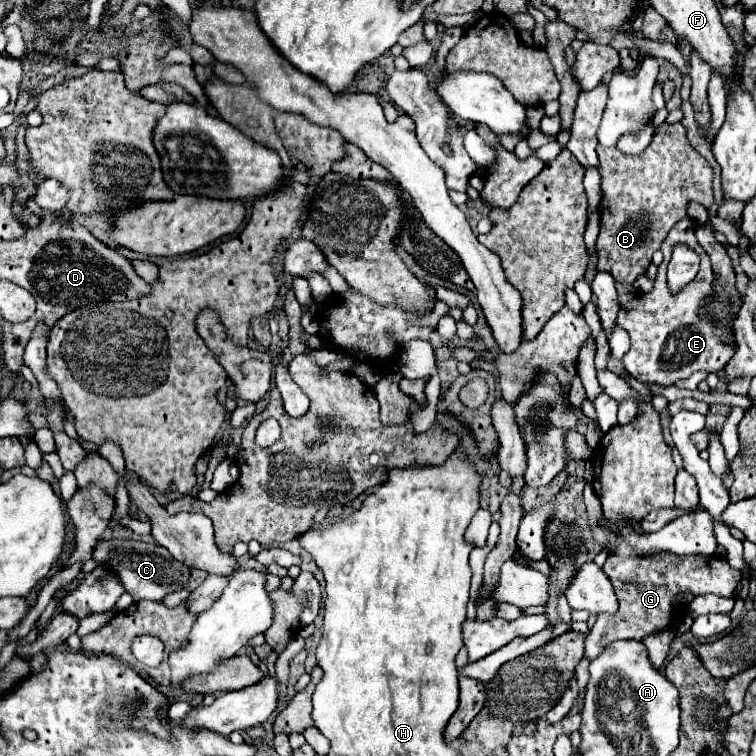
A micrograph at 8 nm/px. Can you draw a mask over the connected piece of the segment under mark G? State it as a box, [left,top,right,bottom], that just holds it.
[586,539,742,659]

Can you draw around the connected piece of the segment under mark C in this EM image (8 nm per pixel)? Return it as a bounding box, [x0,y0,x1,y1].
[92,535,190,601]

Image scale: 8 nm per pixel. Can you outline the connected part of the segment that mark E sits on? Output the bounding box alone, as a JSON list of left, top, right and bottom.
[618,219,736,385]

